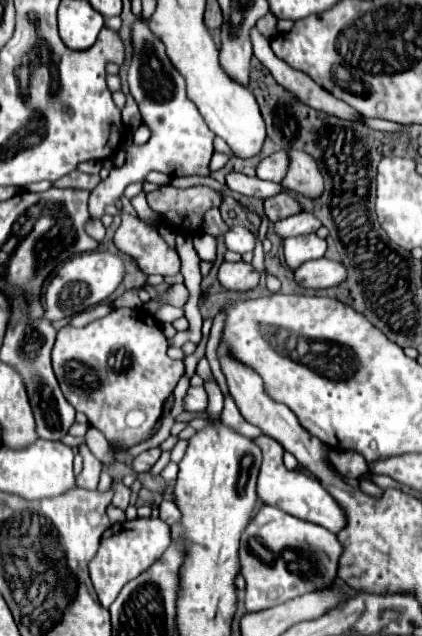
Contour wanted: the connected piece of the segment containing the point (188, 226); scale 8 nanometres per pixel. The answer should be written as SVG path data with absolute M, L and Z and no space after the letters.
M170 185L148 193L150 209L166 223L174 233L184 237L196 237L202 233L202 221L208 209L220 207L222 193L196 185L188 189L174 189Z

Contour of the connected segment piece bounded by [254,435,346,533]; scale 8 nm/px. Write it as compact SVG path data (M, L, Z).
M260 435L260 437L254 437L254 443L262 449L262 455L264 455L262 467L258 473L258 485L256 485L258 499L266 505L282 509L284 513L288 513L292 517L298 517L302 521L312 521L314 525L320 525L332 533L338 533L344 527L346 517L344 517L340 505L328 495L328 491L314 477L304 475L300 471L288 471L282 463L284 449L278 441L274 441L266 435Z

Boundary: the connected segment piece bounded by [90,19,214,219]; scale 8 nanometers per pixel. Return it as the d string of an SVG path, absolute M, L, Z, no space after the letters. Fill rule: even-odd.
M140 19L132 27L134 41L134 57L128 71L128 85L134 101L140 107L142 123L150 129L150 139L142 147L132 147L126 151L124 167L114 167L90 195L90 215L100 219L104 215L104 207L112 205L118 197L122 197L126 185L134 181L144 181L146 173L160 171L170 177L188 177L200 175L206 177L210 173L210 157L212 157L212 141L214 133L208 129L204 119L198 115L196 105L192 105L186 97L184 79L166 59L164 45L152 31L148 31L148 21Z

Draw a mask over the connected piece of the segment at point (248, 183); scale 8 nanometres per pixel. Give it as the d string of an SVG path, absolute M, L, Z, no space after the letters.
M228 173L226 185L236 193L246 195L246 197L254 197L254 199L266 199L266 197L278 195L282 191L282 187L278 183L268 183L258 177L246 177L242 173Z

